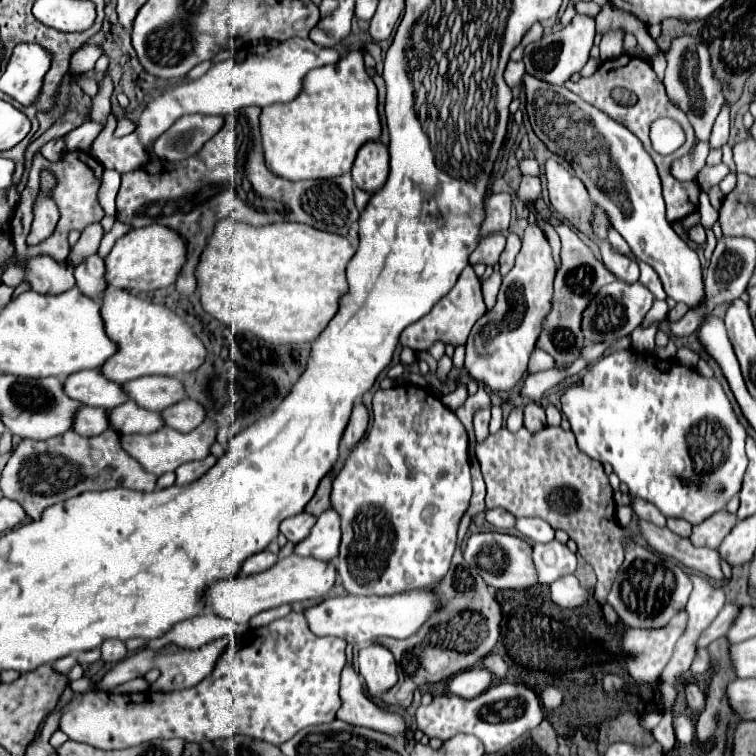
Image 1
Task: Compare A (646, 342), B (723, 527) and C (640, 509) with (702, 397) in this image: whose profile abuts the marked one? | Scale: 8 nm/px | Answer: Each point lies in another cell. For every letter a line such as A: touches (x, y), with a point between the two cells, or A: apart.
A: touches (641, 352)
B: touches (709, 516)
C: touches (653, 504)

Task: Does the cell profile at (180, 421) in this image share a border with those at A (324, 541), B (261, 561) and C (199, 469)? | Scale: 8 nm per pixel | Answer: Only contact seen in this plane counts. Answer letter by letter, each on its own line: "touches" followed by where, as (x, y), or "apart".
A: apart
B: apart
C: apart

